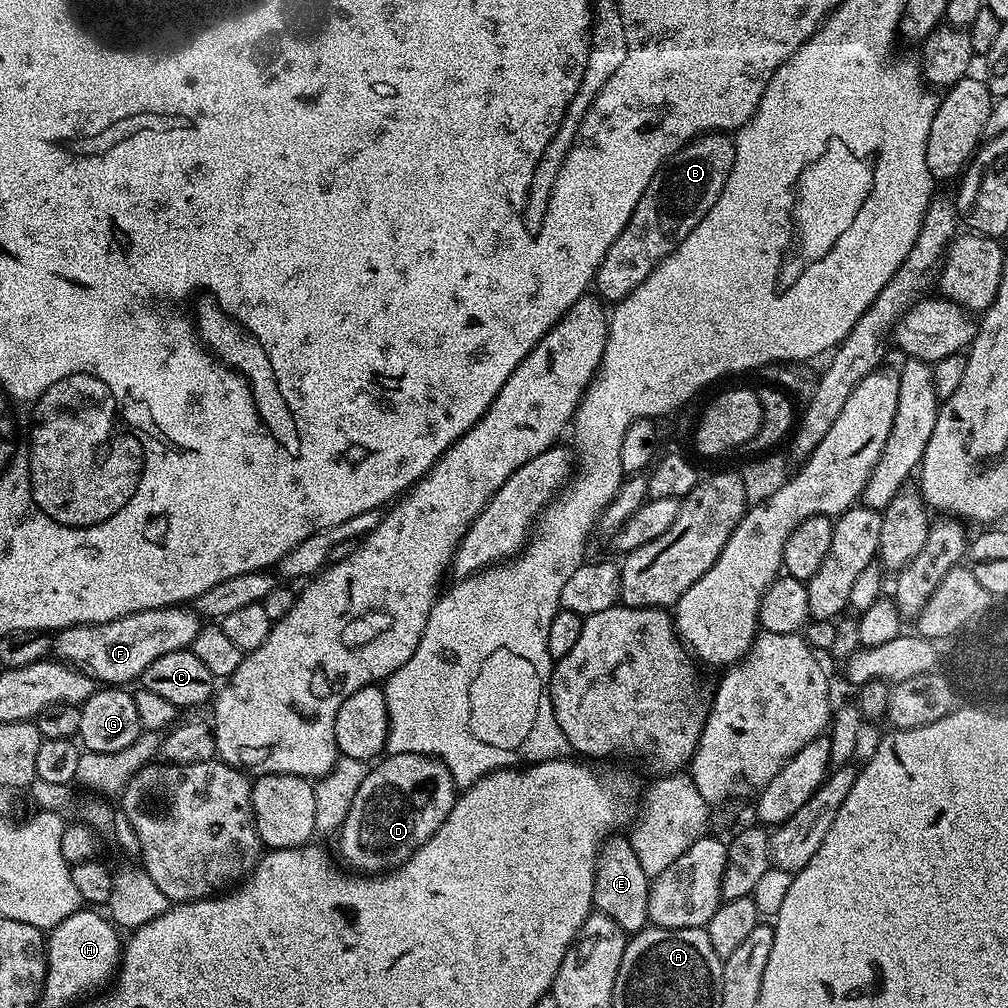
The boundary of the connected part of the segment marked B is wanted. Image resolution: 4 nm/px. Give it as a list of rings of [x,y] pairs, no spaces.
[[[713,130],[683,144],[664,161],[654,178],[650,178],[650,186],[646,186],[642,198],[638,198],[630,222],[626,222],[622,234],[614,238],[614,246],[606,250],[606,258],[602,258],[598,266],[594,292],[601,301],[625,300],[683,242],[686,234],[706,218],[710,206],[718,202],[718,194],[722,194],[726,186],[735,153],[733,137]]]

